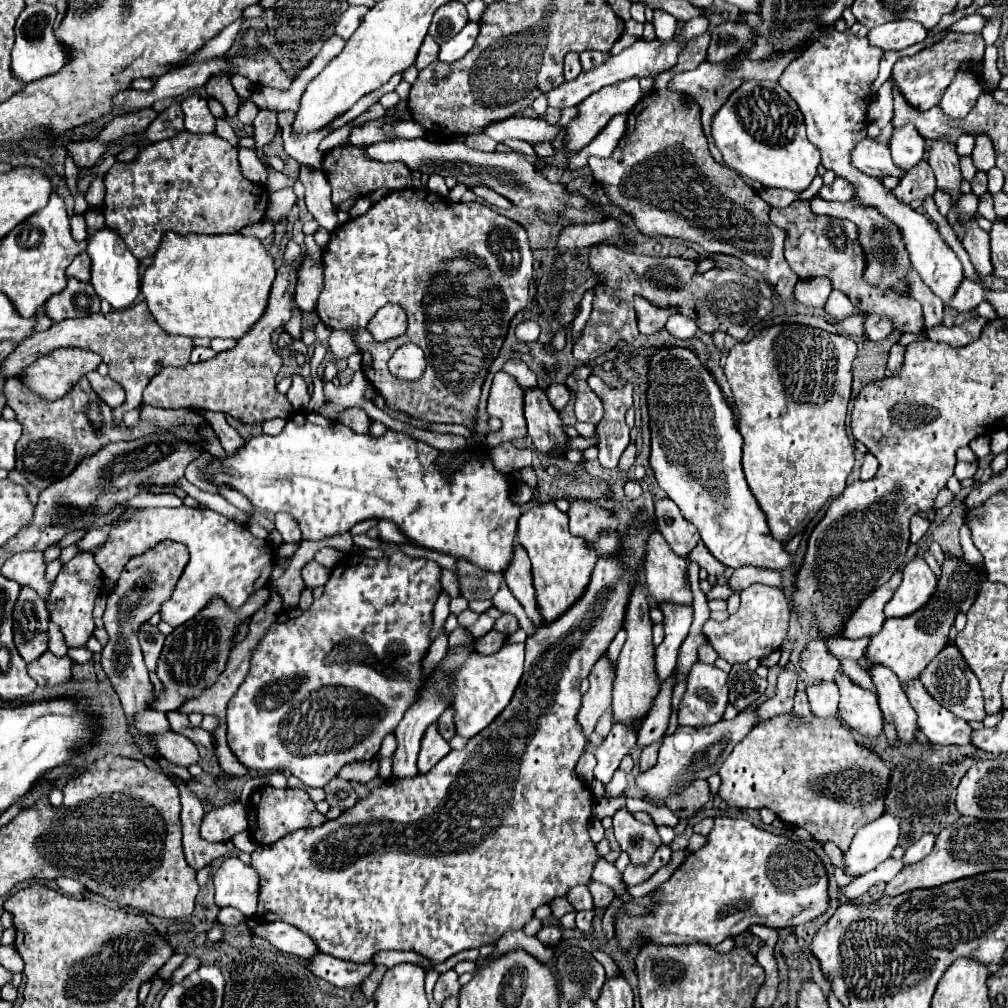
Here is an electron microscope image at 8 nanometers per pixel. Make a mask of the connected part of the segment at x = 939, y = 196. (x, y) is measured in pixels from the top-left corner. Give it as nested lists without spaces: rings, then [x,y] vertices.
[[[937,189],[937,191],[933,195],[933,199],[938,206],[939,212],[946,217],[949,210],[951,209],[951,197],[949,194],[940,191]]]

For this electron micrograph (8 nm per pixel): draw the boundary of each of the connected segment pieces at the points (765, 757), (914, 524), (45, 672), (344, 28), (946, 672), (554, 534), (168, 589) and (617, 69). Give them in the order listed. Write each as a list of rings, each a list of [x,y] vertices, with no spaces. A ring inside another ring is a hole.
[[[798,690],[798,692],[796,692],[794,708],[792,708],[790,712],[778,714],[778,716],[774,716],[772,720],[764,720],[762,724],[758,724],[756,728],[752,728],[752,732],[750,732],[740,744],[734,746],[734,750],[730,752],[730,756],[728,756],[728,758],[724,760],[724,764],[720,766],[718,774],[720,774],[720,778],[722,778],[722,786],[720,786],[718,796],[720,796],[722,800],[726,800],[730,806],[738,806],[738,808],[758,808],[758,810],[760,810],[760,808],[770,808],[782,822],[792,824],[792,826],[798,826],[798,828],[804,828],[804,830],[806,830],[814,840],[818,840],[818,842],[828,842],[828,840],[830,840],[830,842],[834,842],[840,850],[848,850],[848,844],[852,842],[852,836],[856,834],[858,828],[862,828],[864,824],[868,824],[868,822],[872,822],[872,820],[876,820],[876,818],[882,816],[882,812],[884,812],[886,786],[888,786],[888,778],[890,778],[890,770],[884,766],[884,762],[880,760],[880,756],[876,756],[876,754],[870,752],[868,748],[858,746],[858,744],[854,742],[854,738],[852,738],[852,732],[848,732],[848,728],[842,726],[840,718],[836,718],[836,716],[820,718],[820,716],[816,716],[816,714],[810,710],[808,696],[806,696],[804,690]],[[794,720],[798,720],[798,726],[796,726],[796,728],[790,726]]]
[[[914,516],[914,518],[910,520],[910,532],[912,532],[912,542],[914,542],[914,544],[916,544],[924,534],[926,534],[928,526],[930,526],[930,522],[928,522],[926,518]]]
[[[46,650],[42,656],[28,664],[28,674],[40,686],[54,686],[70,678],[70,668],[72,660],[68,656],[54,656],[50,650]]]
[[[348,6],[348,10],[340,16],[340,20],[336,22],[336,36],[340,38],[350,38],[350,34],[354,32],[354,28],[360,24],[360,20],[364,18],[364,14],[368,12],[366,6]]]
[[[948,644],[930,664],[928,668],[924,668],[924,672],[920,674],[920,682],[924,684],[924,688],[928,690],[928,694],[932,698],[938,700],[938,704],[942,704],[944,708],[948,708],[952,714],[964,718],[966,722],[982,722],[986,712],[984,712],[984,696],[982,696],[982,688],[974,676],[974,672],[970,668],[966,668],[966,664],[960,660],[960,652],[954,644]]]
[[[552,502],[534,504],[528,512],[520,516],[518,544],[528,552],[532,560],[536,600],[544,622],[552,622],[580,598],[588,584],[588,576],[592,574],[598,554],[584,538],[570,534],[568,516],[560,512]]]
[[[172,540],[158,542],[148,552],[144,552],[140,556],[132,556],[128,560],[116,586],[108,594],[108,604],[106,604],[106,612],[104,612],[102,620],[104,620],[104,628],[110,636],[110,640],[102,650],[102,668],[112,682],[114,690],[122,702],[126,720],[130,724],[136,720],[138,712],[150,710],[152,702],[156,702],[156,692],[148,680],[148,670],[142,660],[136,628],[140,628],[140,624],[144,620],[150,620],[150,616],[156,614],[160,610],[160,606],[172,596],[176,580],[180,578],[184,566],[188,564],[188,558],[190,558],[190,554],[184,544],[178,544]]]
[[[698,16],[698,18],[688,20],[688,22],[684,24],[684,28],[682,28],[676,36],[672,36],[670,40],[660,40],[660,38],[644,40],[644,38],[640,38],[640,40],[636,40],[630,48],[622,50],[622,52],[616,54],[616,56],[610,56],[606,64],[602,64],[602,66],[598,66],[598,68],[594,68],[594,70],[590,70],[590,72],[582,72],[576,80],[564,82],[562,86],[552,88],[550,92],[546,92],[548,104],[554,106],[554,108],[568,108],[568,106],[580,104],[580,102],[586,100],[590,94],[594,94],[594,92],[598,92],[600,88],[604,88],[604,86],[608,86],[608,84],[614,84],[614,82],[618,82],[618,80],[632,78],[632,76],[638,76],[638,78],[642,78],[642,76],[652,76],[652,78],[654,78],[656,74],[660,74],[660,72],[664,72],[664,70],[670,70],[670,68],[676,64],[676,58],[680,56],[680,52],[686,48],[686,44],[688,44],[692,38],[702,36],[702,34],[708,30],[708,26],[710,26],[708,18],[706,18],[706,16]]]

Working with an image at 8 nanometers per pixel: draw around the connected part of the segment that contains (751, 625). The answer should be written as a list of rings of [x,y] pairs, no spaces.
[[[752,584],[740,592],[740,608],[738,612],[730,614],[724,622],[708,620],[704,624],[704,634],[712,648],[730,664],[748,662],[750,658],[764,658],[774,650],[780,650],[786,636],[788,636],[788,620],[790,608],[782,588],[766,586],[766,584]]]

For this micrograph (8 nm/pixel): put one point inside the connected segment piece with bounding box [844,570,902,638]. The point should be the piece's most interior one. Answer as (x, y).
(868, 619)

